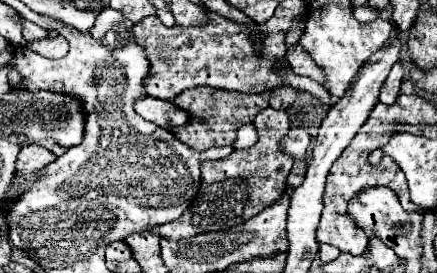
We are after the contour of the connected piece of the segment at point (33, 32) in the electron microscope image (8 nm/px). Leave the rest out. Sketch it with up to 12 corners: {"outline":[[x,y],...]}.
{"outline":[[21,21],[25,41],[45,39],[47,31],[31,21]]}

